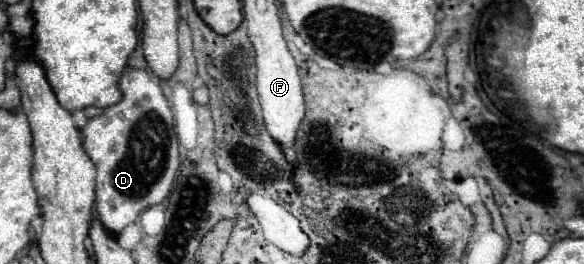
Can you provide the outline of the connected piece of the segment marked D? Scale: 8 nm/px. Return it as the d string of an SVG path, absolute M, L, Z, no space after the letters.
M134 68L126 70L124 76L120 78L120 90L122 90L124 98L118 104L108 106L100 116L90 118L86 122L86 126L82 128L84 150L88 152L88 156L92 158L92 162L96 164L96 170L98 170L98 174L96 174L96 212L98 212L98 218L102 220L102 224L114 234L120 234L128 224L132 224L144 208L148 208L152 204L160 204L168 196L172 182L176 178L178 166L180 166L180 152L178 152L178 140L176 140L176 132L174 132L172 110L170 110L166 94L158 82L160 80L148 70L134 70Z

